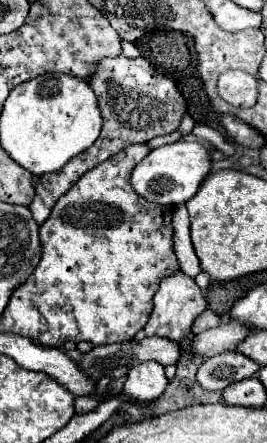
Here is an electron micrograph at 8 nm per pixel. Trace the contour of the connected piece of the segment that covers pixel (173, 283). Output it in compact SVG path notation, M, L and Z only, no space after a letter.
M176 270L172 276L166 276L160 280L160 286L152 298L154 308L150 312L148 324L144 326L146 336L162 336L168 340L176 340L178 344L186 342L192 336L192 324L194 320L208 310L208 300L204 290L194 282L194 278L186 276L182 270Z

